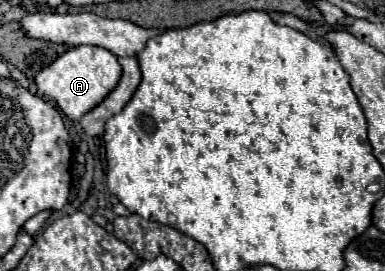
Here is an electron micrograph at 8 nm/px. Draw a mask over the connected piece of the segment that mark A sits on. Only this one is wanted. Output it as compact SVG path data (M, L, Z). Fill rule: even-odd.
M76 46L64 52L56 62L52 62L48 68L44 68L36 76L38 92L54 100L56 106L74 122L80 122L80 118L90 112L94 106L98 106L118 84L122 76L122 66L118 64L118 58L100 46Z

